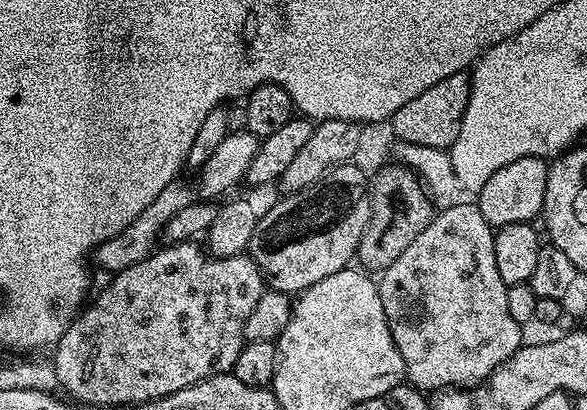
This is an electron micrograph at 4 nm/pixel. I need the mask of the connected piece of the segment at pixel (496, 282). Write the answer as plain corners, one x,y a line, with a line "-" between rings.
461,203
449,209
439,210
433,216
432,222
418,235
418,239
414,239
414,243
410,243
410,247
406,247
406,251
402,251
402,255
398,255
398,259
394,259
394,263
390,263
390,267
383,270
378,277
382,311
386,311
386,323
390,327
394,347
398,349
398,355
402,357
405,378
421,391
429,391
428,389
432,389
431,391
471,389
472,386
485,381
499,365
506,363
506,359
510,359
510,355
514,355
520,350
522,344
522,338
520,338
522,325
510,315
510,308
507,303
509,286
505,285
502,275
498,275
498,262
494,260
494,239
496,238
494,228
482,217
476,203
468,204

